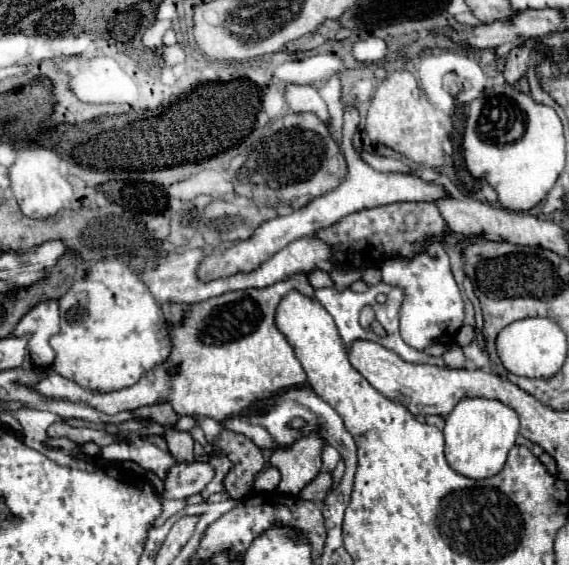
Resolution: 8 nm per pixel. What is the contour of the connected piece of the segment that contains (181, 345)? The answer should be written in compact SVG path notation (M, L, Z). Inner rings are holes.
M293 273L287 279L263 289L229 291L201 301L199 305L191 305L183 325L171 327L171 357L163 365L151 369L133 387L97 395L49 371L39 383L39 393L45 397L83 401L107 415L135 411L157 401L169 401L179 417L195 415L223 421L225 417L239 415L251 403L271 397L287 387L301 387L307 381L307 375L291 345L279 333L273 321L275 309L289 289L299 289L309 297L313 297L315 291L309 283L309 273ZM171 367L179 367L179 371L171 375Z

